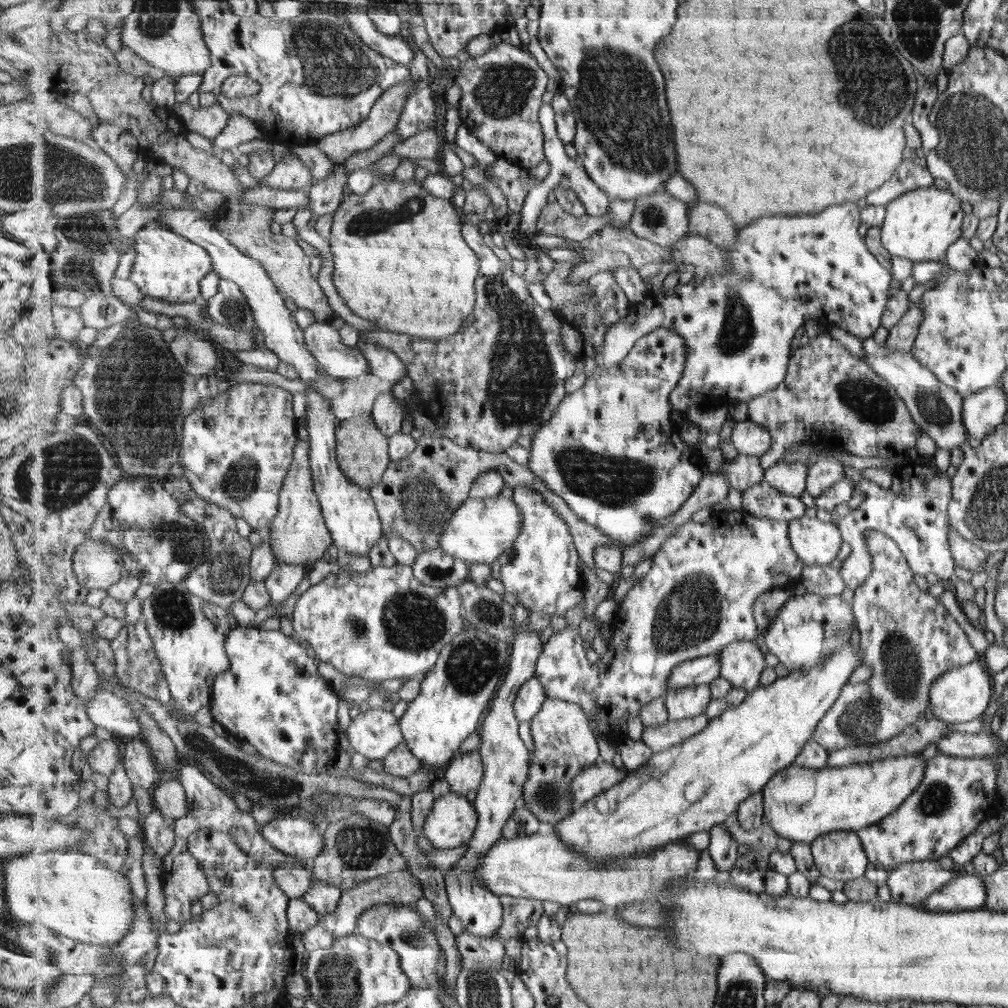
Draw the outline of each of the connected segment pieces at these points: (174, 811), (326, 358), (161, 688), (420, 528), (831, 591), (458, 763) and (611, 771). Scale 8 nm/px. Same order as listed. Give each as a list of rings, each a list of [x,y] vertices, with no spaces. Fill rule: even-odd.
[[[161,780],[150,793],[154,809],[166,817],[181,819],[189,815],[190,803],[184,786],[179,780]]]
[[[316,319],[303,330],[305,344],[307,344],[309,352],[319,361],[319,366],[324,373],[345,380],[372,372],[370,362],[363,356],[359,347],[346,346],[341,339],[340,330],[335,330],[333,326],[329,325],[329,322],[323,323]]]
[[[144,617],[135,623],[124,625],[118,634],[111,637],[112,649],[116,654],[116,673],[122,684],[148,698],[154,698],[165,704],[173,701],[169,681],[164,675],[161,661],[158,659],[153,639],[150,637]]]
[[[426,433],[409,456],[391,461],[381,482],[370,488],[373,498],[377,500],[377,508],[383,514],[385,532],[412,542],[420,553],[440,548],[444,524],[453,516],[456,508],[470,497],[476,478],[494,468],[505,470],[511,488],[529,485],[539,491],[563,518],[571,516],[569,503],[538,478],[528,464],[513,460],[506,452],[492,453],[465,447],[445,436],[433,437]]]
[[[804,565],[801,583],[807,592],[824,597],[839,595],[848,588],[840,569],[832,568],[830,565]]]
[[[480,750],[457,755],[447,766],[444,775],[450,793],[466,795],[471,790],[477,792],[485,778]]]
[[[604,763],[587,767],[573,780],[573,786],[571,786],[575,804],[585,804],[593,797],[602,795],[615,784],[622,782],[623,778],[627,778],[629,771],[626,767],[620,771],[619,768]]]

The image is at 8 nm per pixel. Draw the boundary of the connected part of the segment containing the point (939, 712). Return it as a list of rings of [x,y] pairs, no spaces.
[[[982,658],[945,671],[930,686],[931,714],[947,723],[969,722],[973,718],[985,716],[985,712],[989,712],[989,704],[993,704],[993,692],[997,692],[997,688],[993,688],[993,675]]]

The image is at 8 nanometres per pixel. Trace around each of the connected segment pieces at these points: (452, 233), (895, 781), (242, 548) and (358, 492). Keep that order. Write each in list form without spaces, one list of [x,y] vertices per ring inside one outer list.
[[[379,180],[375,181],[363,195],[350,192],[333,216],[329,238],[334,260],[333,283],[338,295],[357,317],[374,322],[378,330],[402,333],[409,335],[411,339],[447,341],[465,329],[465,319],[470,319],[471,315],[474,315],[477,306],[476,281],[480,275],[481,261],[477,253],[468,245],[468,241],[465,240],[463,227],[462,215],[460,210],[453,205],[452,199],[439,198],[431,194],[422,183],[414,180],[396,180],[395,182]]]
[[[922,750],[917,753],[890,757],[863,763],[854,763],[843,767],[825,767],[822,769],[807,769],[797,764],[785,767],[762,789],[765,805],[765,819],[771,829],[779,836],[787,838],[792,843],[812,843],[821,835],[835,831],[855,831],[877,824],[885,816],[891,815],[913,794],[925,774],[925,762],[919,758]]]
[[[195,492],[184,493],[181,496],[183,496],[183,500],[180,501],[180,509],[185,516],[196,520],[204,527],[204,531],[211,539],[211,551],[213,551],[209,562],[195,566],[185,576],[183,583],[194,596],[210,602],[213,606],[216,605],[227,610],[235,600],[243,599],[247,585],[252,582],[250,563],[254,550],[253,544],[249,542],[249,538],[239,534],[235,516],[229,509],[209,502]]]
[[[309,389],[305,393],[305,398],[307,399],[306,416],[309,419],[308,433],[313,480],[326,523],[333,535],[334,547],[342,548],[341,550],[349,554],[367,557],[371,552],[371,546],[383,538],[379,512],[368,489],[355,484],[340,467],[340,462],[337,460],[338,427],[335,426],[335,414],[329,400],[314,389]]]

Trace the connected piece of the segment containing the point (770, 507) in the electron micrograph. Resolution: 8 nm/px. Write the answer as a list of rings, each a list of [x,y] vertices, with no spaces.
[[[763,479],[759,484],[754,484],[751,488],[742,491],[742,510],[748,511],[752,518],[784,520],[791,522],[792,520],[805,517],[807,505],[800,498],[789,496],[779,492],[770,482]]]

